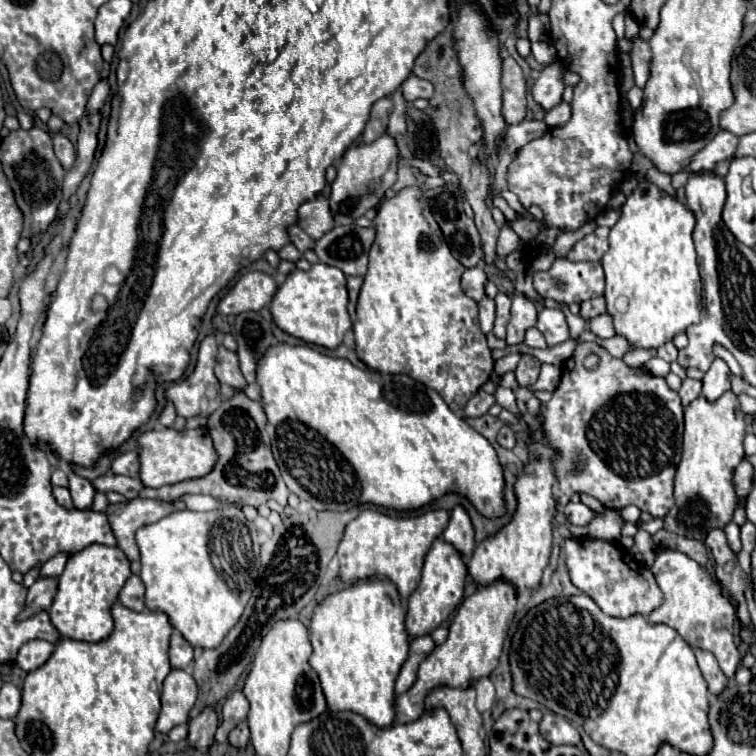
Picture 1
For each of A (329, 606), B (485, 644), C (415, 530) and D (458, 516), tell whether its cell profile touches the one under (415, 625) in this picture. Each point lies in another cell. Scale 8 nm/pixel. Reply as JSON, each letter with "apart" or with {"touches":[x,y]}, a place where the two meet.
{"A":{"touches":[404,621]},"B":{"touches":[457,607]},"C":{"touches":[422,567]},"D":{"touches":[454,547]}}

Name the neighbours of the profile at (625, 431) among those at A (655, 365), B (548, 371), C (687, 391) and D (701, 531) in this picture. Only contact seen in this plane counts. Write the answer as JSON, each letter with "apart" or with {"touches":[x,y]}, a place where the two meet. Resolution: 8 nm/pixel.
{"A":{"touches":[651,374]},"B":{"touches":[559,381]},"C":{"touches":[680,398]},"D":{"touches":[678,463]}}

